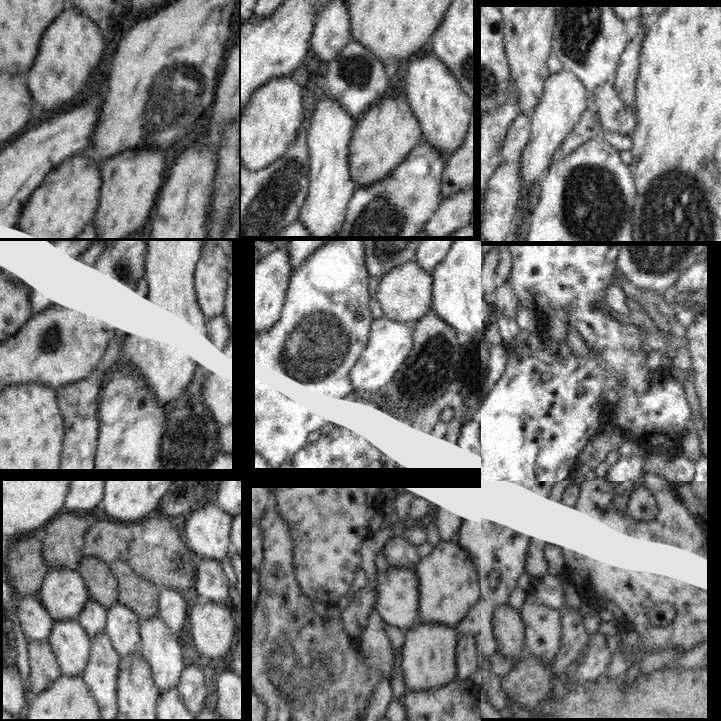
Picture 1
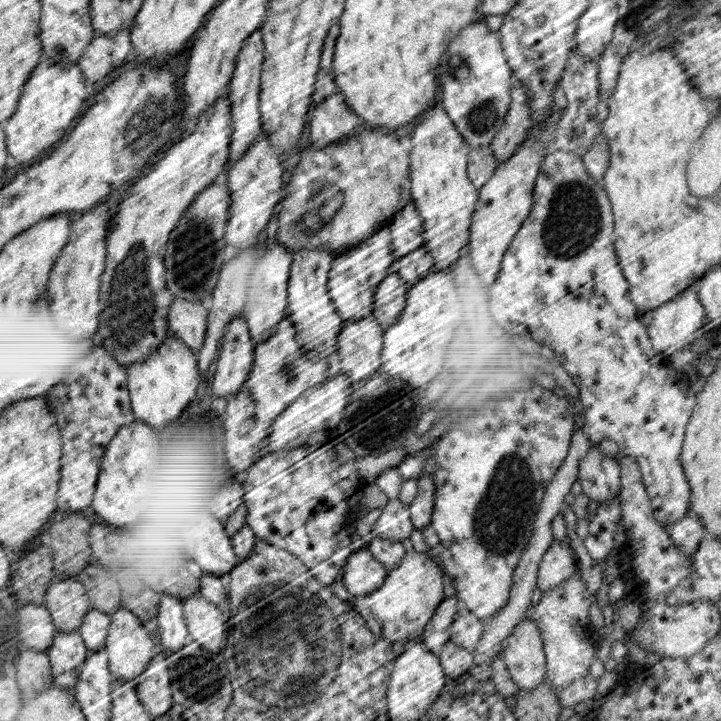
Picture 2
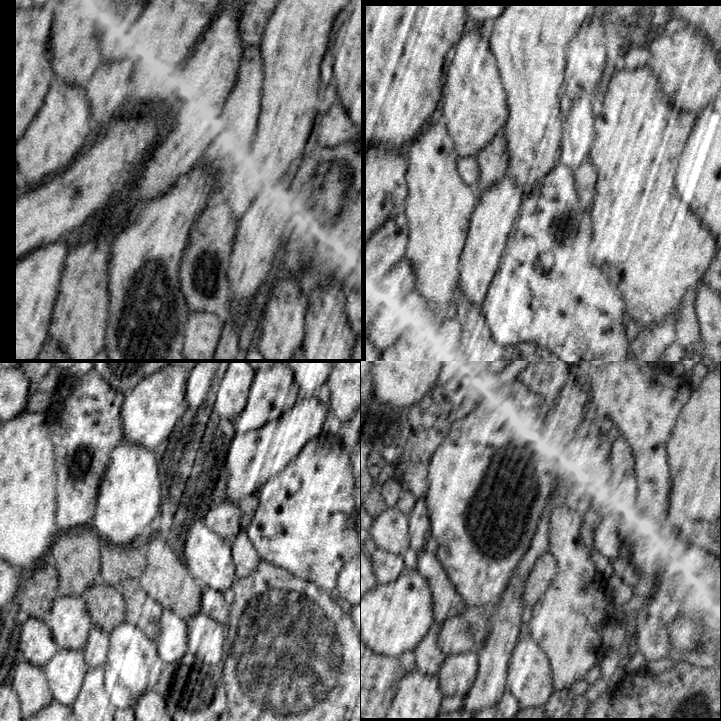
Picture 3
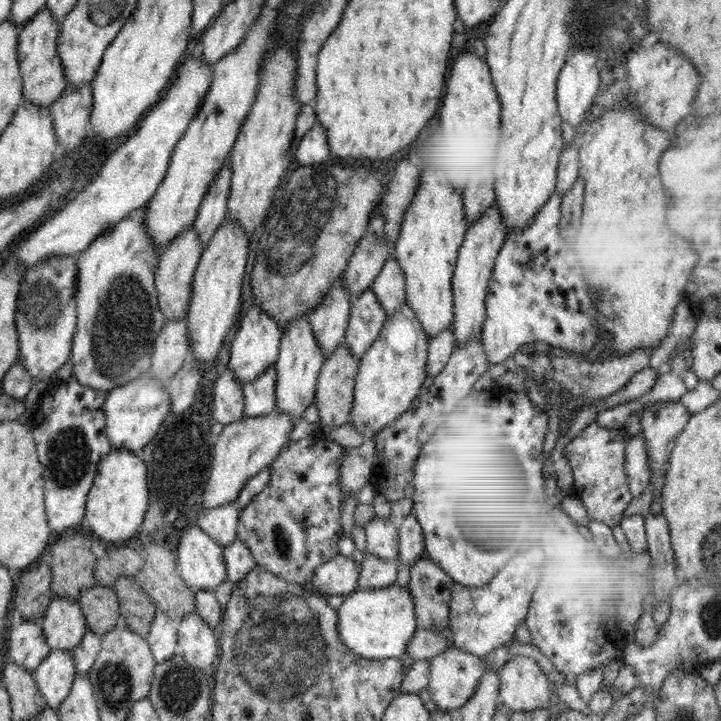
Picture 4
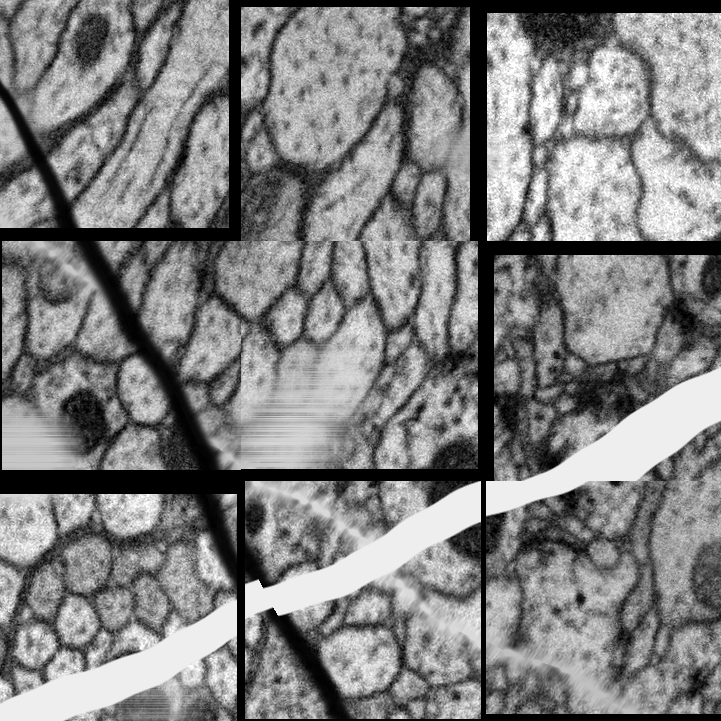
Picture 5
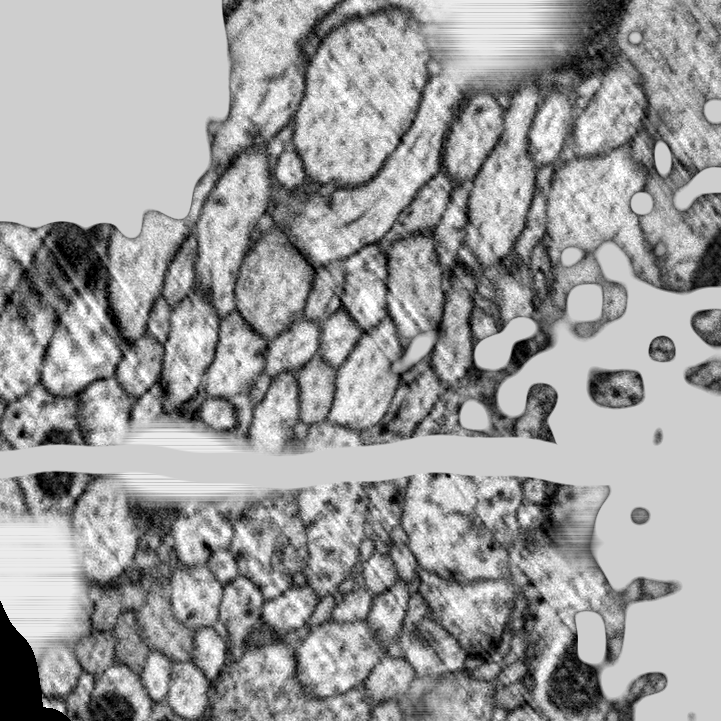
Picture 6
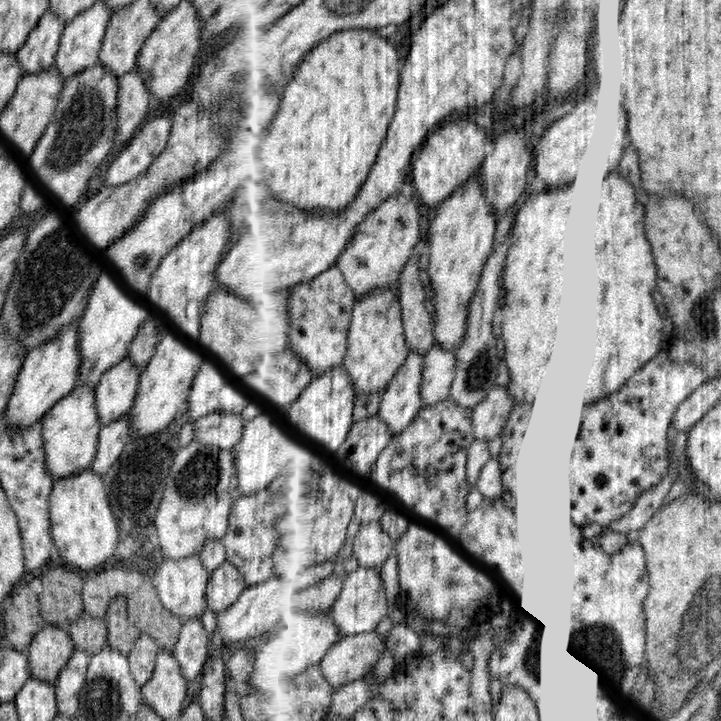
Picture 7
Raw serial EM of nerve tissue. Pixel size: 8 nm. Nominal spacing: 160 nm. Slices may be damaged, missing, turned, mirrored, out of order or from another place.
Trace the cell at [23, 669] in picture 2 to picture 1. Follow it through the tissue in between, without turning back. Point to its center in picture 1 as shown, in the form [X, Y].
[43, 669]

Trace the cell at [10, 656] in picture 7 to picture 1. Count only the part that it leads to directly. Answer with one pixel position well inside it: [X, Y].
[32, 617]

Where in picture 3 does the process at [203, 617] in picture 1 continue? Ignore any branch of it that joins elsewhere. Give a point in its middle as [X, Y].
[206, 638]

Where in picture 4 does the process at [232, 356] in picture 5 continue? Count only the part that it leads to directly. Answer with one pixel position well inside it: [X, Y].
[255, 348]

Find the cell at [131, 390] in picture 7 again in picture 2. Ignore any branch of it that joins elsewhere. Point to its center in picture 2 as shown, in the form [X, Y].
[187, 319]

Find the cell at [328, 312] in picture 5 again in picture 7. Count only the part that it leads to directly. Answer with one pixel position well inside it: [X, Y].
[290, 375]

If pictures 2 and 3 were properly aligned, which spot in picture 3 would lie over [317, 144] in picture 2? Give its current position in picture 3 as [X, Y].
[327, 137]

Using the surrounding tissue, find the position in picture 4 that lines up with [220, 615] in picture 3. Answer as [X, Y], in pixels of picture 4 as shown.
[216, 608]

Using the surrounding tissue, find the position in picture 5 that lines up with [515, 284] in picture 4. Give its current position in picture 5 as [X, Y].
[506, 283]

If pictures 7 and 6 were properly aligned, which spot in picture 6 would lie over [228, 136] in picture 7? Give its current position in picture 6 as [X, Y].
[244, 111]

